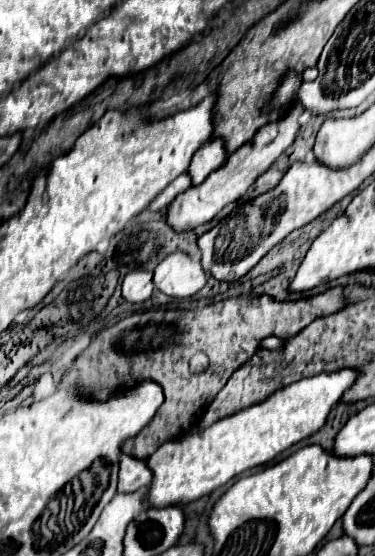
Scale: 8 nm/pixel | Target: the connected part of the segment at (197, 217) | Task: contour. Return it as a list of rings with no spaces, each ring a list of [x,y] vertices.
[[[296,102],[286,118],[260,128],[256,132],[256,136],[252,138],[252,142],[246,142],[242,148],[238,148],[234,154],[230,154],[230,158],[220,168],[216,168],[200,186],[192,186],[186,192],[182,192],[170,204],[166,222],[174,230],[190,230],[190,228],[196,228],[204,222],[210,222],[226,204],[242,198],[246,194],[246,190],[254,184],[254,180],[262,174],[262,170],[268,168],[294,142],[294,138],[298,134],[298,128],[300,128],[298,126],[298,116],[302,112],[304,112],[304,108],[300,108],[300,104]]]

